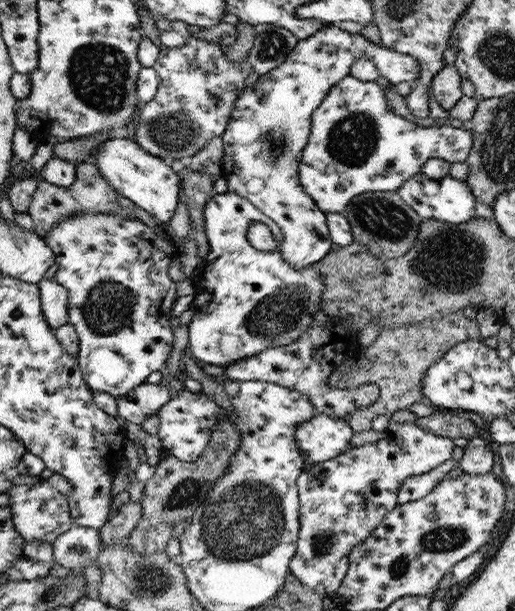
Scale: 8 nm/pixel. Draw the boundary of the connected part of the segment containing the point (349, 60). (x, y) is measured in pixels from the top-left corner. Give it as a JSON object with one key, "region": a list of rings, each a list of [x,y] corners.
{"region":[[[327,25],[313,37],[298,40],[283,64],[267,74],[262,74],[251,87],[245,88],[236,101],[230,124],[221,136],[224,151],[222,174],[227,181],[228,191],[246,198],[279,225],[284,238],[280,243],[280,254],[294,269],[315,265],[322,258],[327,257],[335,247],[325,212],[300,185],[300,160],[302,160],[303,149],[307,147],[310,139],[313,113],[326,100],[331,89],[339,81],[350,76],[356,60],[362,58],[364,54],[375,63],[379,74],[393,85],[413,82],[421,73],[421,66],[415,57],[384,47],[382,43],[373,43],[361,33],[351,34],[342,30],[339,25]]]}

